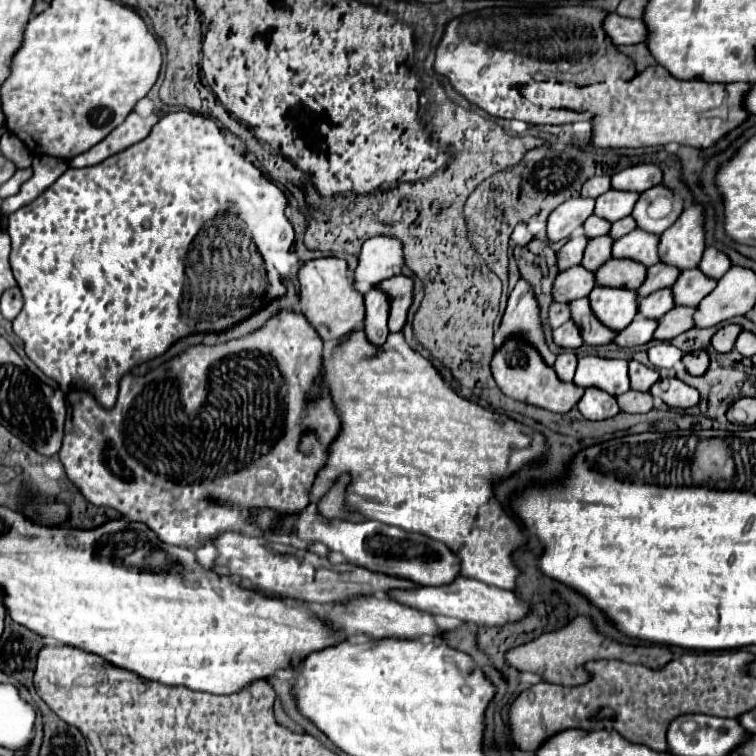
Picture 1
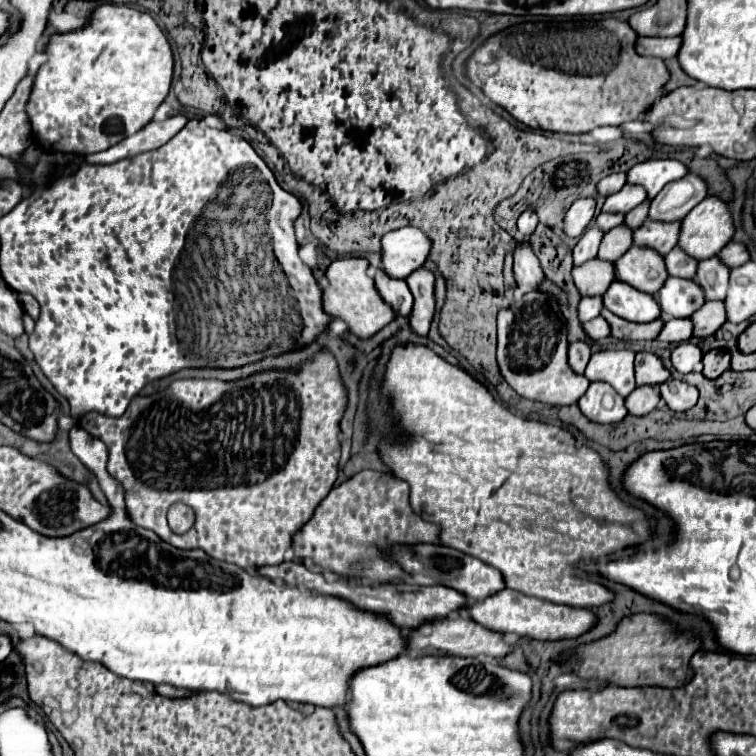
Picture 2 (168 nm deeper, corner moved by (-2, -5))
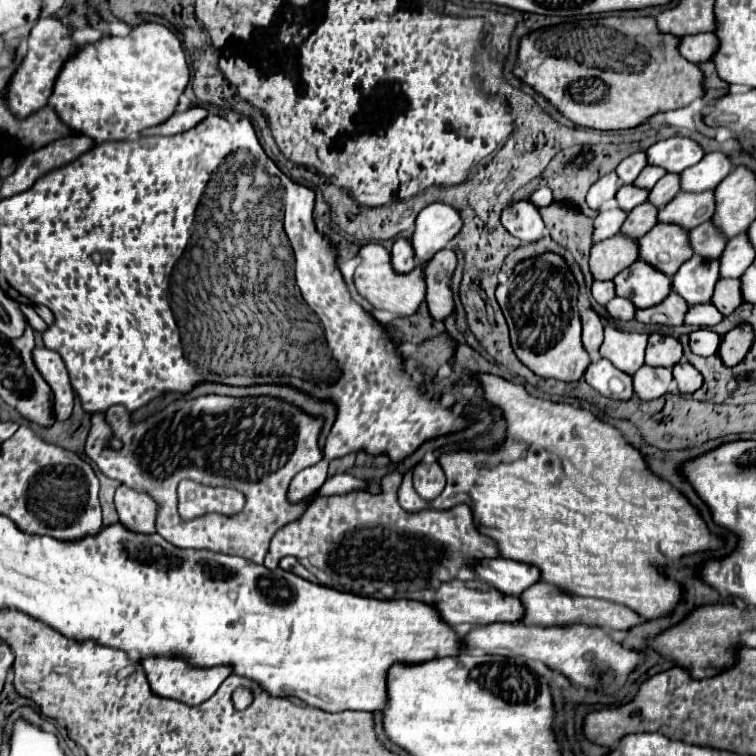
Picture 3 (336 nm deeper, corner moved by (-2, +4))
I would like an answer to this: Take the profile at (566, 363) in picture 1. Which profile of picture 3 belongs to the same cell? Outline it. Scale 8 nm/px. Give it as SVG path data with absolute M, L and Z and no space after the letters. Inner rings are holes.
M588 308L584 314L582 314L582 342L590 354L590 358L594 360L598 354L598 348L604 340L604 324L600 320L600 316Z

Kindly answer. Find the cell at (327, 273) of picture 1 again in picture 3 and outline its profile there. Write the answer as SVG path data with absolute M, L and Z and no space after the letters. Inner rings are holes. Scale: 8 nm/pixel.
M366 244L360 250L360 256L364 258L364 262L356 268L356 290L358 294L372 306L372 308L380 308L380 310L390 310L390 312L400 312L400 314L414 314L420 304L426 298L426 274L424 274L424 266L418 264L412 272L408 274L398 274L392 268L390 262L390 252L382 246L382 244Z

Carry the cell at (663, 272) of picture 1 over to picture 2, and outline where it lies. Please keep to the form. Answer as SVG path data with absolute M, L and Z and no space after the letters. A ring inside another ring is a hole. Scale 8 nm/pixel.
M674 247L666 257L666 271L670 277L680 277L680 279L694 279L694 271L698 261L690 259L688 255L682 255L678 247Z

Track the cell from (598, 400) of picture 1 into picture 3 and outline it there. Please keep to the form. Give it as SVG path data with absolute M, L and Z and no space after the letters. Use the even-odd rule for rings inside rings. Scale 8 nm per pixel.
M598 358L586 368L586 382L608 398L626 400L632 396L632 376L618 370L610 360Z

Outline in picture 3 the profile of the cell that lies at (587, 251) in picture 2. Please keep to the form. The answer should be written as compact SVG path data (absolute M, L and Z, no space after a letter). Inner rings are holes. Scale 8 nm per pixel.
M615 199L608 200L606 206L602 207L599 209L600 214L594 218L594 242L614 236L622 228L622 222L628 216L628 212L618 207Z

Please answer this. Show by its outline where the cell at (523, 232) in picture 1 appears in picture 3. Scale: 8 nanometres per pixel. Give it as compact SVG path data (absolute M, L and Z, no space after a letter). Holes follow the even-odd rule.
M540 186L540 188L530 196L530 200L532 200L536 206L544 208L544 206L548 206L548 204L552 202L552 190L550 190L548 186Z

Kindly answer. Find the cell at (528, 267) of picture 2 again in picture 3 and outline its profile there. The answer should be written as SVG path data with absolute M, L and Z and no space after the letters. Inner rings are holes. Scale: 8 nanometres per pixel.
M530 200L510 202L502 212L502 226L512 236L520 238L524 244L536 242L544 234L544 222L540 210Z

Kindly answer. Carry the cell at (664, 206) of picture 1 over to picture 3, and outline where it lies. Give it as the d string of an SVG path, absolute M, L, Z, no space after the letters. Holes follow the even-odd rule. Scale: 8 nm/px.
M708 152L698 164L682 172L684 192L702 192L716 188L732 170L732 162L722 152Z

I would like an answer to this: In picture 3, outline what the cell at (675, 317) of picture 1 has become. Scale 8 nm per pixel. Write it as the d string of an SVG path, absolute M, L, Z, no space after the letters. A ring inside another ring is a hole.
M722 278L716 284L712 302L722 310L722 314L732 314L742 304L742 282L740 278Z

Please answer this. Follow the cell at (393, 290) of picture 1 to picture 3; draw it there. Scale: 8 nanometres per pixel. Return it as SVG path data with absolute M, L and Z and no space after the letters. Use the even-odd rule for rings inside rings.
M444 248L426 262L426 302L432 318L444 320L454 312L454 298L450 290L452 274L458 266L458 256L452 248Z

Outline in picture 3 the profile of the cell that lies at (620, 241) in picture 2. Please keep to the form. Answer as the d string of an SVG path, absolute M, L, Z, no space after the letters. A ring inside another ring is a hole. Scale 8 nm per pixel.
M644 202L638 208L630 210L630 214L628 214L620 232L630 236L630 238L642 238L656 224L658 224L658 208L650 202Z

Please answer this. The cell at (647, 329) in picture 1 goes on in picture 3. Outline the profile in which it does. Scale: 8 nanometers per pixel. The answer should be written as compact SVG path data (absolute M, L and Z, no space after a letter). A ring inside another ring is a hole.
M712 302L690 306L690 310L686 314L686 324L696 324L702 328L712 328L722 320L724 320L724 314Z

